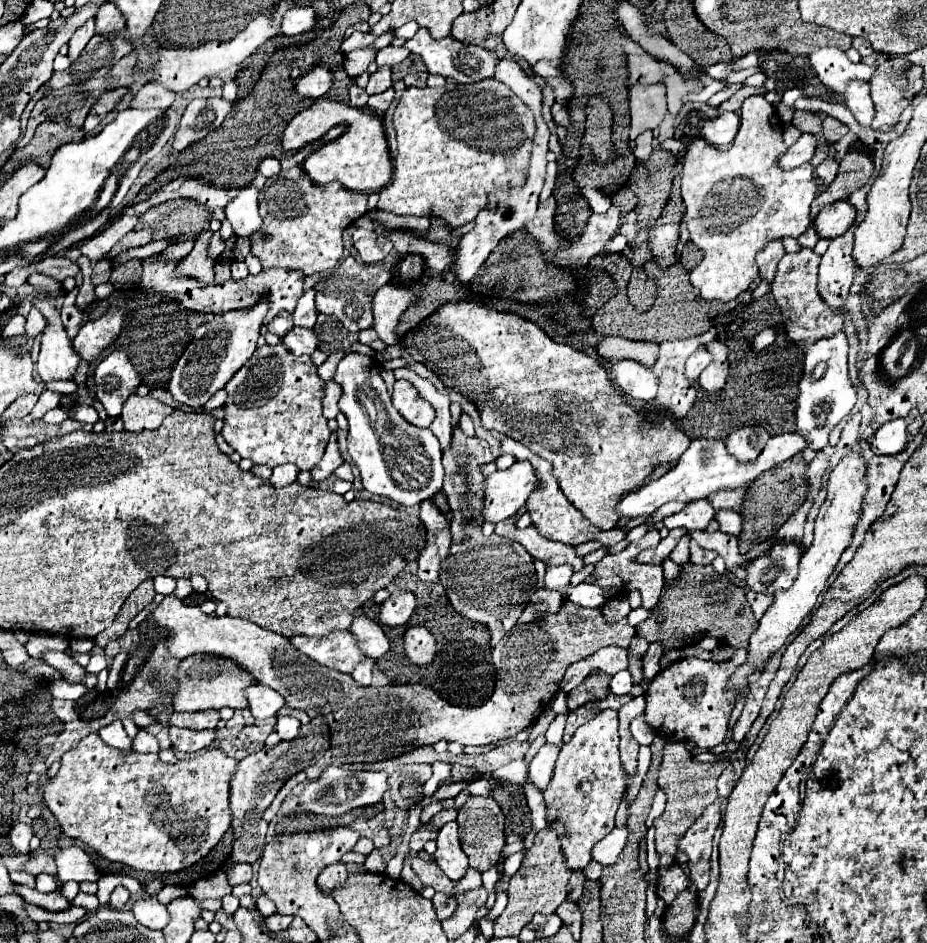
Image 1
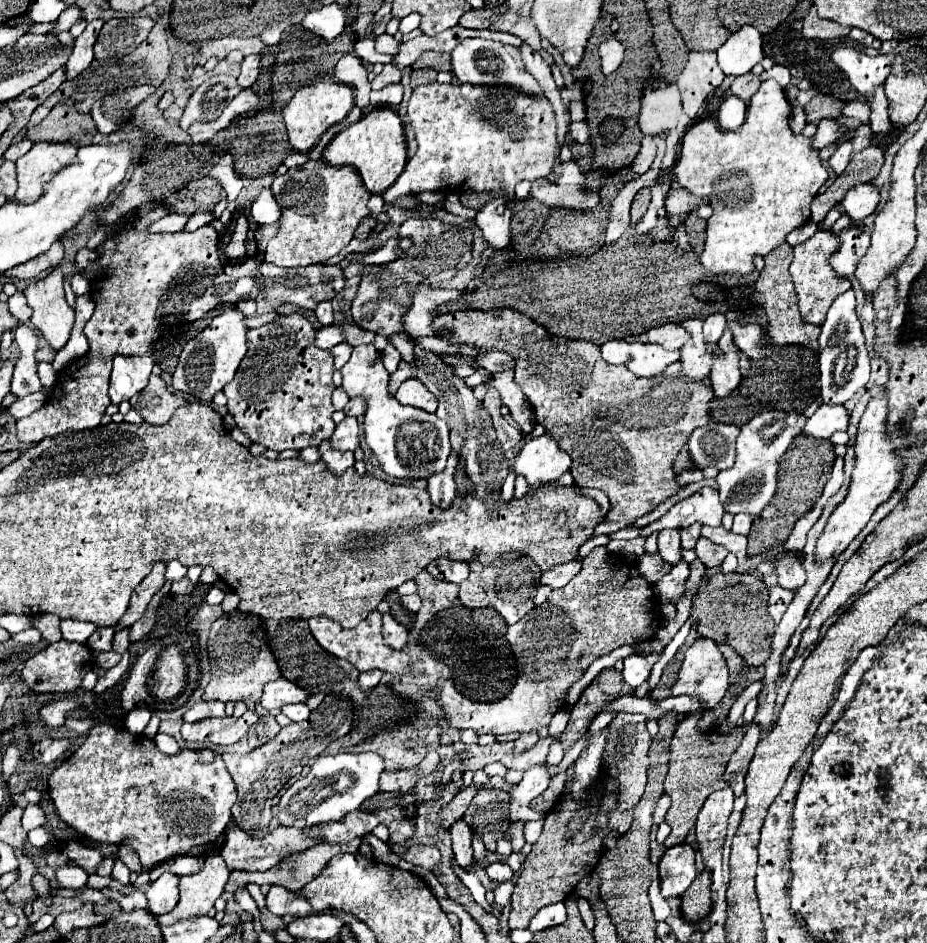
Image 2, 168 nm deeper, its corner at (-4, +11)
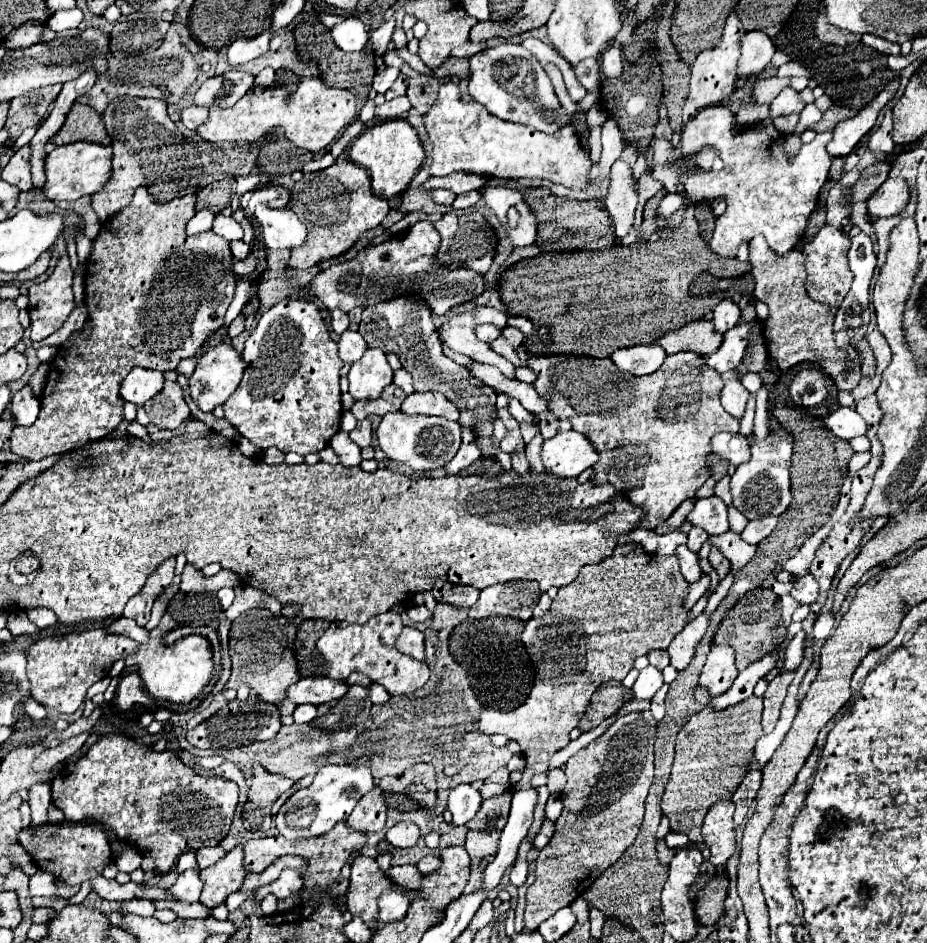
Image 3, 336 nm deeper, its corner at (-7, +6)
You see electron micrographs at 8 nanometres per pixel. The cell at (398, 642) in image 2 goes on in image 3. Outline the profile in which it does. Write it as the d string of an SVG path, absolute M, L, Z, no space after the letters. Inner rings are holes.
M404 627L400 633L400 639L396 639L396 647L402 653L422 661L424 659L424 635L422 635L422 631L418 631L416 627Z

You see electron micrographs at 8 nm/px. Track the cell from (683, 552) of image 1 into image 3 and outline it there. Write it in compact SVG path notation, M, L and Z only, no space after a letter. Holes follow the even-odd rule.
M692 527L690 529L690 533L688 533L688 549L692 549L694 553L698 553L700 551L700 547L702 547L702 543L708 539L708 533L704 531L704 529L700 529L700 527Z

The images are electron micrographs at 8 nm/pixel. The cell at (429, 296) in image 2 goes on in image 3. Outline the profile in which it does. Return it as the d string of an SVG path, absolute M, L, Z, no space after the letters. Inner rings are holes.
M476 307L474 311L466 311L460 315L454 315L450 321L446 321L440 329L436 329L438 339L448 345L452 351L468 355L474 361L488 363L498 367L508 379L514 379L514 365L506 361L502 355L494 353L488 343L478 341L474 335L474 327L480 323L494 323L496 327L506 327L506 313L494 309L494 307Z

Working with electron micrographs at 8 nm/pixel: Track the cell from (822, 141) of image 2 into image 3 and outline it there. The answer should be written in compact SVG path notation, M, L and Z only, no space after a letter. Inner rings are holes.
M892 81L870 105L866 105L856 117L840 121L840 125L836 125L836 129L832 131L832 141L826 145L828 153L832 157L844 157L848 155L858 143L860 139L874 127L876 117L880 113L880 109L894 97L898 83Z

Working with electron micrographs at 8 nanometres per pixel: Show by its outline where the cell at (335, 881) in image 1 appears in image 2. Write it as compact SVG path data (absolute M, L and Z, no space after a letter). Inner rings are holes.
M361 838L347 844L317 844L305 852L281 860L265 872L239 872L233 870L227 888L245 888L247 884L269 884L285 886L292 892L303 888L325 868L325 864L339 852L357 852Z

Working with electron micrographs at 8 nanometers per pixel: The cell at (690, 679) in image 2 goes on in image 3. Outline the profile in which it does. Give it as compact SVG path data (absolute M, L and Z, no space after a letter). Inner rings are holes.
M712 645L706 665L700 673L700 683L710 691L712 697L722 695L730 689L738 675L734 665L734 649L728 645Z

